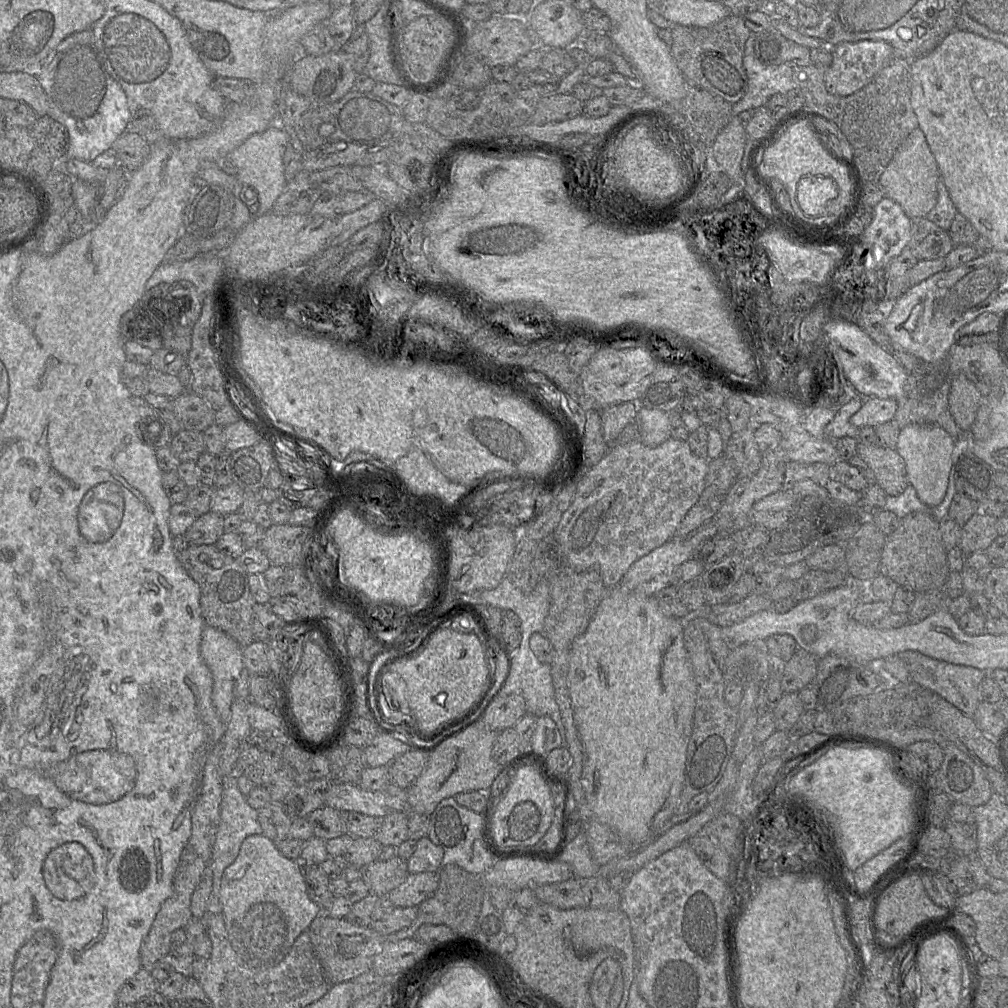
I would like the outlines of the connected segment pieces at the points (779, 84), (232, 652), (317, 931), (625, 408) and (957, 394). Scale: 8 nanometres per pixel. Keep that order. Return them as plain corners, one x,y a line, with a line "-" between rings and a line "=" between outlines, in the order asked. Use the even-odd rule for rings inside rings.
750,32
745,43
743,56
743,66
748,80
747,92
740,101
732,105
732,117
743,111
755,110
756,108
765,106
773,95
787,94
790,90
795,88
793,66
788,64
764,65
754,56
755,35
755,33
=
205,626
201,637
201,656
213,678
212,703
219,717
227,723
234,701
233,689
243,666
241,647
232,637
=
327,913
317,916
307,929
310,941
330,985
352,981
370,971
374,956
381,948
384,938
371,927
354,925
343,918
333,918
=
635,401
600,409
602,435
605,442
613,442
628,423
634,422
638,410
639,405
=
965,376
953,378
948,395
949,411
961,430
970,429
984,398

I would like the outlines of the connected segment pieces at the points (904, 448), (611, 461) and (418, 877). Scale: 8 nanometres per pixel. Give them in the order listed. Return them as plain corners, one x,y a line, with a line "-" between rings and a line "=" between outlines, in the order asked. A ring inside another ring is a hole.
909,424
900,429
895,449
905,462
909,484
929,507
938,506
945,498
954,442
955,439
937,424
=
672,437
657,447
648,447
641,441
637,441
608,449
604,457
585,474
583,474
579,480
575,497
569,508
562,515
557,528
553,532
554,539
557,541
560,548
562,560
576,572
586,570
598,571
607,588
614,588
618,586
624,574
635,561
673,538
683,518
695,505
705,488
705,478
708,474
708,466
709,459
695,455
691,451
687,441
676,440
=
436,872
408,874
386,898
397,907
418,907
436,891
438,883
439,875

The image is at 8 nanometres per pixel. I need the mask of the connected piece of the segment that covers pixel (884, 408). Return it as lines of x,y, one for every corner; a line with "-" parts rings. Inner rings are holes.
861,396
862,407
850,417
850,423
861,428
864,426
876,427
892,420
897,411
895,399
880,399

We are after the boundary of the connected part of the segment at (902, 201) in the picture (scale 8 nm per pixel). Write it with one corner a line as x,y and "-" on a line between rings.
917,127
897,148
879,179
885,196
896,201
909,218
926,217
938,198
939,169
923,131

